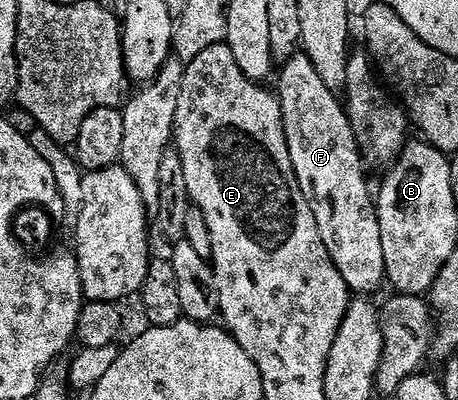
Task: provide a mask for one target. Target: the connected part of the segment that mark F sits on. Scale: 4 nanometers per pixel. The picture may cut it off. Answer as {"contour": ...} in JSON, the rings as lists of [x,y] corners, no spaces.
{"contour":[[[297,53],[293,55],[293,57],[290,58],[289,61],[282,63],[281,69],[283,70],[279,74],[279,87],[277,87],[277,93],[279,95],[279,103],[281,104],[281,112],[283,113],[283,123],[285,124],[285,136],[287,137],[287,143],[289,144],[289,156],[293,160],[293,172],[297,172],[297,184],[301,184],[301,192],[305,192],[305,200],[309,200],[309,208],[313,208],[313,220],[317,220],[317,228],[321,232],[321,240],[325,244],[325,248],[329,252],[329,256],[333,260],[333,264],[337,268],[337,272],[341,272],[341,276],[345,280],[345,284],[347,285],[348,291],[352,295],[355,296],[371,296],[371,293],[374,292],[375,289],[378,288],[379,285],[384,285],[387,273],[385,272],[385,251],[381,248],[381,224],[379,223],[379,211],[377,209],[377,202],[376,199],[373,197],[373,190],[370,190],[369,187],[367,187],[367,174],[365,171],[363,171],[363,166],[365,167],[365,159],[359,149],[359,142],[355,138],[355,130],[351,126],[351,120],[347,116],[347,111],[345,109],[344,103],[342,101],[339,102],[337,99],[336,91],[331,90],[328,88],[328,86],[325,84],[325,80],[321,80],[321,75],[317,73],[317,68],[313,68],[313,64],[309,60],[309,56],[305,53]]]}

